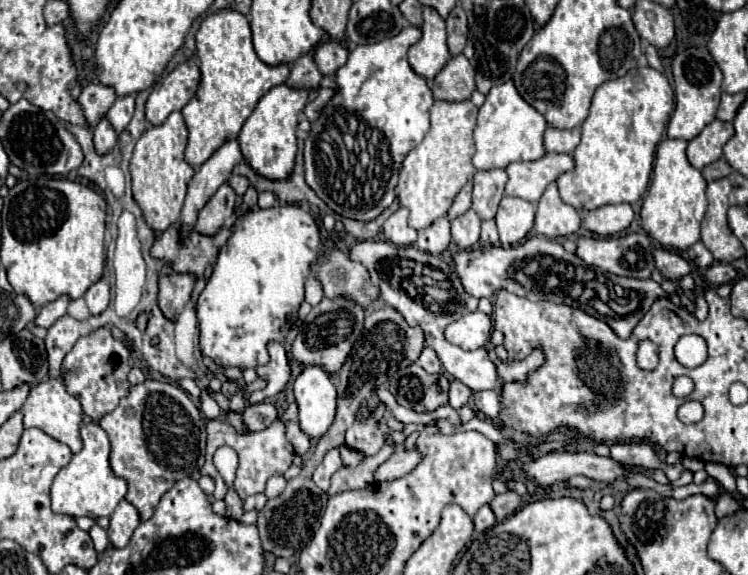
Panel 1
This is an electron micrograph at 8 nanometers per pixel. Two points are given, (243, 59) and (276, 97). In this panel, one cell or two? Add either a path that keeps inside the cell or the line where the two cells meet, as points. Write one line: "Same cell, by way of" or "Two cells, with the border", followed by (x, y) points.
Two cells, with the border (237, 138), (244, 121), (252, 114), (258, 101), (272, 87), (286, 82)

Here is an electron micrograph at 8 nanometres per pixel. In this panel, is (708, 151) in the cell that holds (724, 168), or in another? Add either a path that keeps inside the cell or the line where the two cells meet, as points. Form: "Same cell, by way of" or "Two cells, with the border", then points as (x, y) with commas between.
Two cells, with the border (701, 170), (704, 167), (706, 167), (706, 165), (710, 165), (710, 163), (713, 163), (714, 161), (721, 159), (723, 156)

